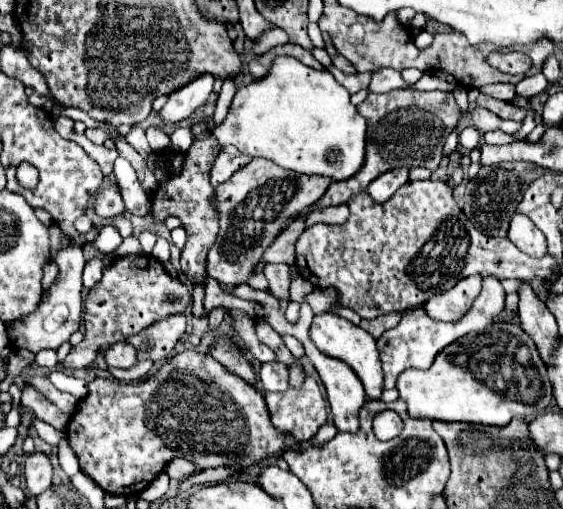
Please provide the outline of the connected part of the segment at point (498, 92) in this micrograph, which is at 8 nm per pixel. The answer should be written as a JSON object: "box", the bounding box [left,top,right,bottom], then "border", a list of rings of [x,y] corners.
{"box":[479,83,516,101],"border":[[[499,83],[499,85],[487,85],[487,87],[479,89],[479,91],[503,101],[511,101],[516,95],[513,85],[509,83],[507,83],[507,85],[505,85],[505,83],[503,83],[503,85],[501,85],[501,83]]]}

